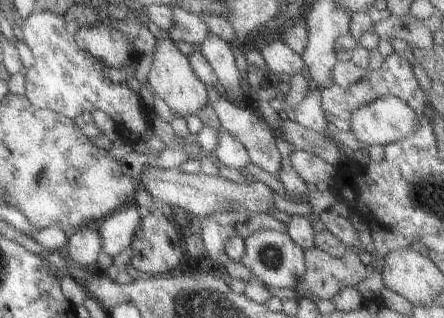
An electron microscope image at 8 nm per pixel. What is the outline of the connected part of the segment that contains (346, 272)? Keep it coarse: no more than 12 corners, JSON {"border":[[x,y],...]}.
{"border":[[303,250],[305,274],[295,287],[331,300],[366,276],[358,256]]}

